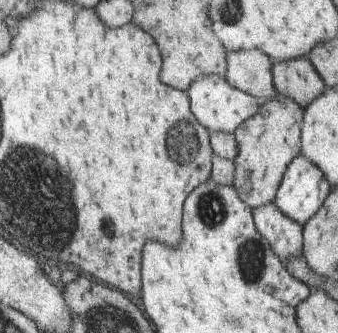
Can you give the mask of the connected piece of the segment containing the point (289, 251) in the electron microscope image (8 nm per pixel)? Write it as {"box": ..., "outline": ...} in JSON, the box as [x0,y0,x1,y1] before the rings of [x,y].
{"box":[253,202,304,264],"outline":[[[271,202],[253,209],[257,229],[261,235],[272,245],[272,250],[287,264],[293,256],[304,253],[304,226],[277,207],[276,202]]]}

